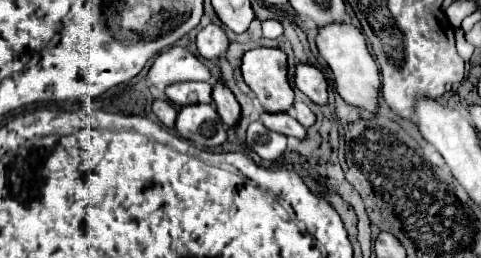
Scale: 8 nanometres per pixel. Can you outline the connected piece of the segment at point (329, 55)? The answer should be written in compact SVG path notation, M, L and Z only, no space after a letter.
M348 20L344 22L330 22L322 28L318 28L318 36L316 36L316 46L320 56L328 62L328 66L334 72L336 78L336 88L340 92L340 96L352 104L358 106L364 118L372 118L376 114L376 102L378 102L378 88L380 88L380 72L378 66L374 62L374 58L368 52L366 40L360 34L360 30L356 26L352 26Z

